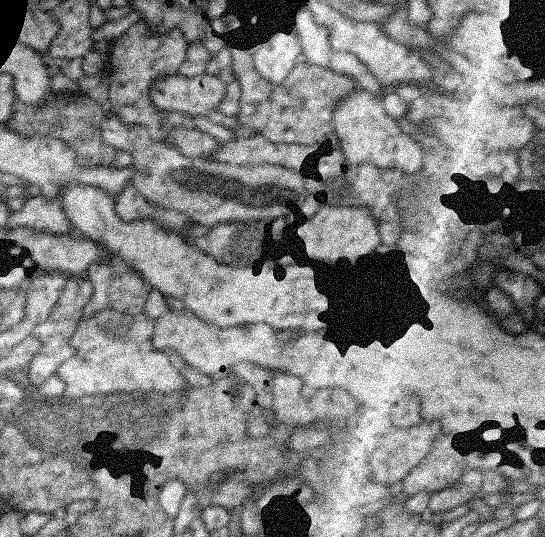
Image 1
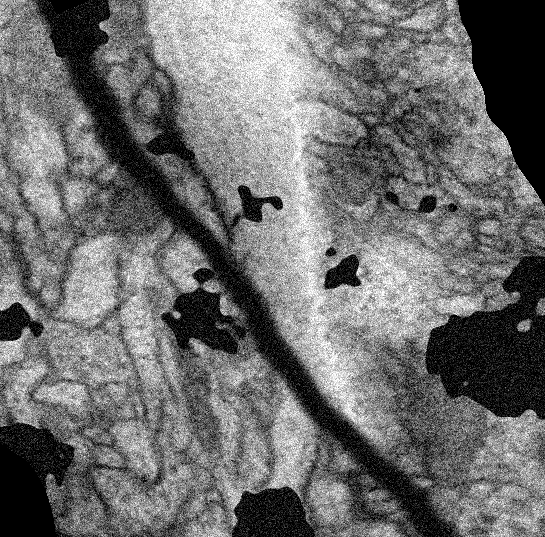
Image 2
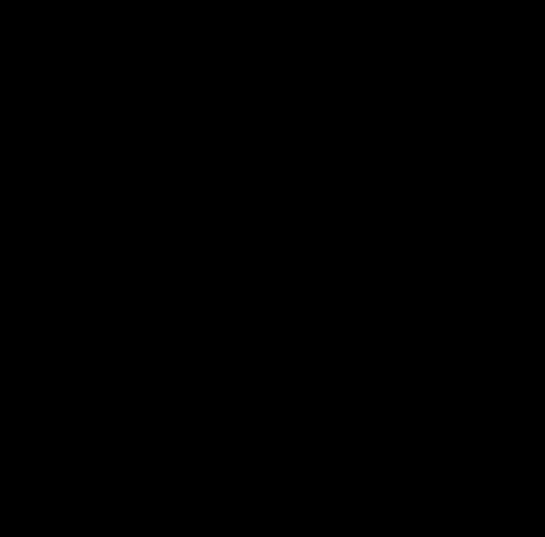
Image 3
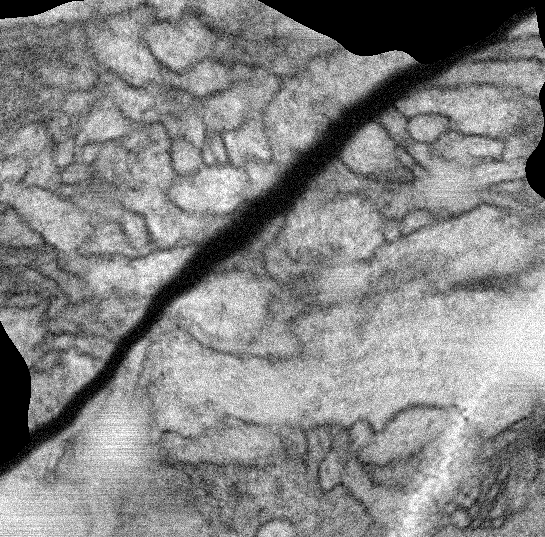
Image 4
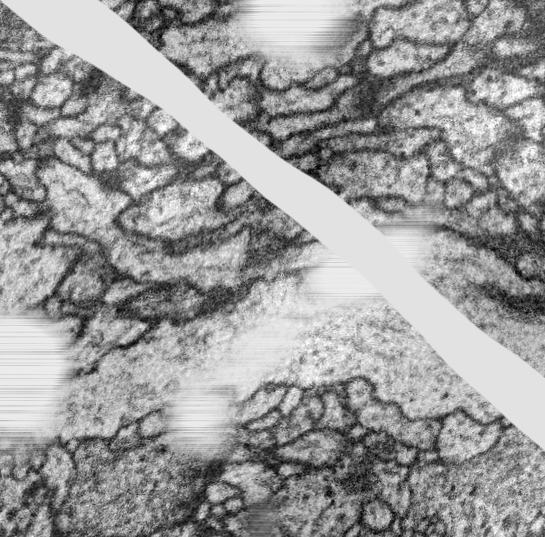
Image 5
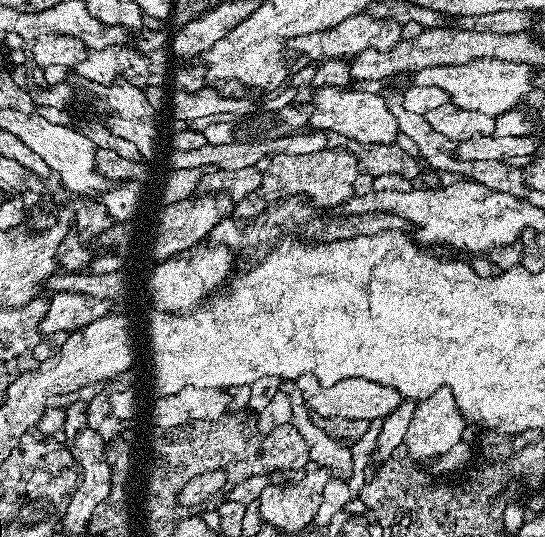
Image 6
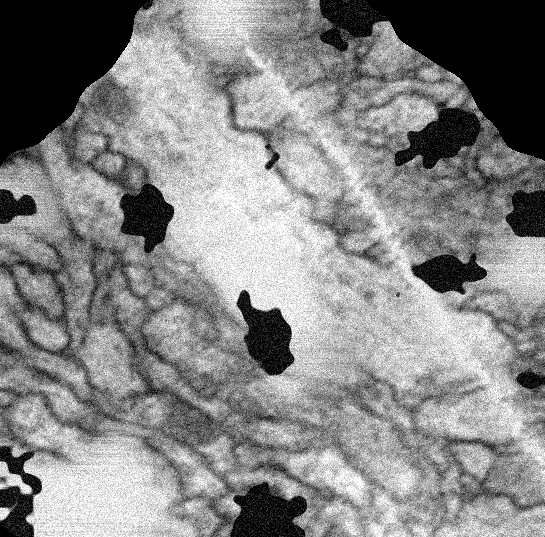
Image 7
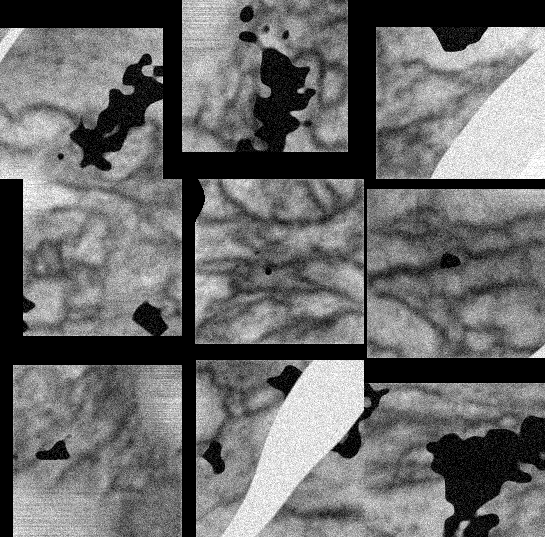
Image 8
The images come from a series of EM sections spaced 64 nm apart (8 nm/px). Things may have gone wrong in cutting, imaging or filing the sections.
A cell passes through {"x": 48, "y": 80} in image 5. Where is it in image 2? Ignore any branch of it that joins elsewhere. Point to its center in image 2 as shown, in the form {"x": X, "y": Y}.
{"x": 87, "y": 513}

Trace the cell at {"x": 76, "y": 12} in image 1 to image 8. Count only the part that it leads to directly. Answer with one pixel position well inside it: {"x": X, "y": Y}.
{"x": 206, "y": 68}

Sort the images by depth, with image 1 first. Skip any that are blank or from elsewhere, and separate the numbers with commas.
1, 2, 8, 4, 6, 7, 5

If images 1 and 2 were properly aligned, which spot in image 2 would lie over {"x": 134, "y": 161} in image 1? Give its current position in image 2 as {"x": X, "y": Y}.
{"x": 212, "y": 485}

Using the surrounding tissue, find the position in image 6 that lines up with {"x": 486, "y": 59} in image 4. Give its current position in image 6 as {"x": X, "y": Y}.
{"x": 483, "y": 31}

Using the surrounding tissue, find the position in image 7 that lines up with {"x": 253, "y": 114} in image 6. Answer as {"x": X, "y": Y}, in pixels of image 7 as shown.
{"x": 177, "y": 440}

